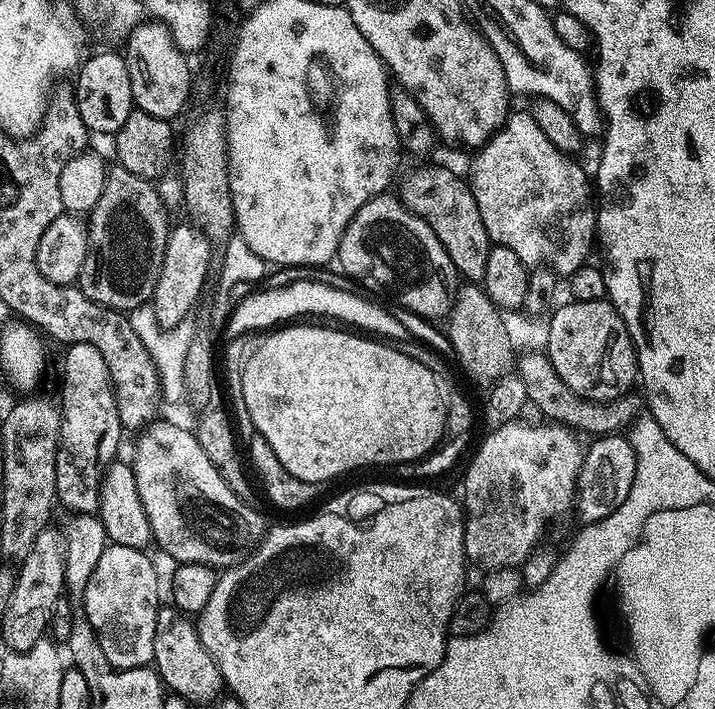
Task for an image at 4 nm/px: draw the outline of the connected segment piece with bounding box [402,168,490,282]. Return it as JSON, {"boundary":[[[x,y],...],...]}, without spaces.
{"boundary":[[[422,168],[412,172],[404,180],[402,191],[404,205],[434,230],[438,242],[446,250],[453,269],[464,275],[468,282],[483,281],[486,274],[486,258],[490,241],[486,226],[482,226],[482,214],[478,214],[478,202],[474,202],[469,181],[455,176],[448,168]]]}

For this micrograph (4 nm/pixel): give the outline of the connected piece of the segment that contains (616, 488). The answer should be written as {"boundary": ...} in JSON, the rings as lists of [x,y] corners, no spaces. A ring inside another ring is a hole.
{"boundary":[[[627,435],[598,436],[591,443],[592,445],[587,445],[584,461],[576,479],[574,501],[575,511],[580,511],[581,521],[584,522],[601,520],[614,514],[614,510],[618,510],[618,506],[626,502],[626,494],[630,494],[630,486],[634,486],[636,473],[634,446],[630,446]]]}

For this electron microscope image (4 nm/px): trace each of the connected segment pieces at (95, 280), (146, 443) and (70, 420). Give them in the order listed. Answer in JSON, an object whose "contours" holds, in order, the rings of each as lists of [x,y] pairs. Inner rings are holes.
{"contours":[[[[119,166],[109,167],[104,177],[102,198],[92,207],[86,220],[88,249],[82,262],[82,270],[78,287],[80,292],[101,308],[112,308],[116,312],[129,314],[136,307],[149,303],[158,286],[158,278],[162,274],[162,262],[166,258],[168,245],[168,212],[164,209],[164,200],[156,193],[157,185],[150,180],[138,178],[138,174],[130,174],[130,170]]],[[[165,418],[157,419],[154,423],[150,424],[148,428],[139,433],[138,439],[140,441],[136,444],[136,460],[131,461],[132,469],[136,471],[136,481],[138,482],[138,494],[142,498],[142,506],[146,506],[146,518],[150,518],[150,530],[152,531],[152,539],[168,556],[173,556],[173,561],[182,564],[205,564],[217,570],[227,570],[236,567],[243,560],[248,559],[249,556],[255,552],[259,547],[260,541],[264,539],[266,531],[266,523],[251,508],[247,503],[247,499],[236,496],[230,490],[230,486],[226,486],[226,482],[222,478],[222,474],[218,474],[218,470],[214,466],[214,462],[210,462],[210,458],[206,458],[206,450],[202,450],[202,446],[198,442],[195,431],[191,427],[183,428],[180,424],[171,424],[170,421],[164,420]]],[[[69,344],[63,349],[64,352],[64,377],[60,380],[60,396],[58,395],[58,407],[60,409],[60,445],[56,451],[56,498],[59,507],[69,508],[72,514],[96,514],[100,511],[100,488],[103,486],[104,476],[109,464],[117,459],[116,451],[120,448],[120,436],[122,429],[118,418],[118,402],[116,401],[116,390],[112,386],[110,370],[106,366],[106,358],[94,350],[89,344]]]]}

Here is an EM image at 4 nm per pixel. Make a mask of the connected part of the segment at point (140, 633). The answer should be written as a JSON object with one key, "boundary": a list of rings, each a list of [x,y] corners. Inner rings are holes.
{"boundary":[[[111,543],[102,552],[82,597],[83,615],[95,630],[99,648],[112,668],[143,668],[153,658],[160,584],[158,572],[146,555],[143,549]]]}

